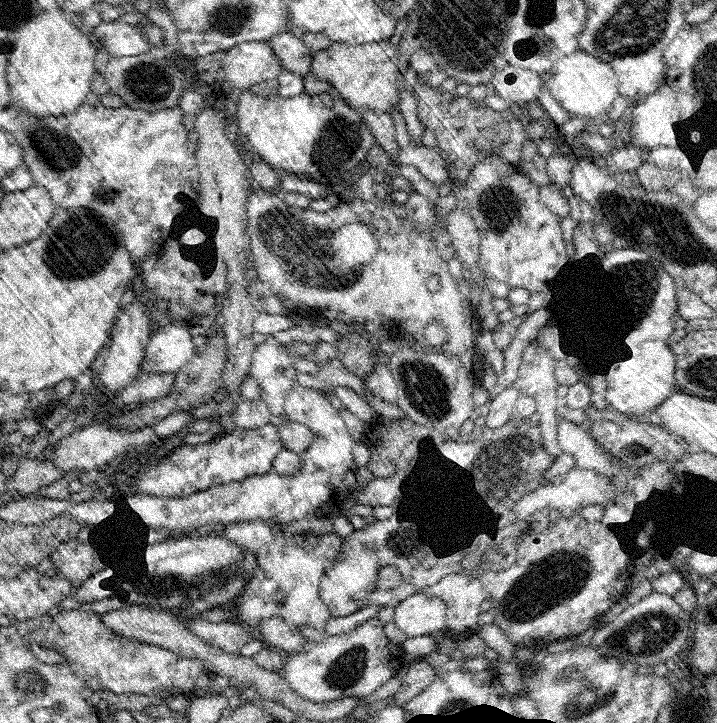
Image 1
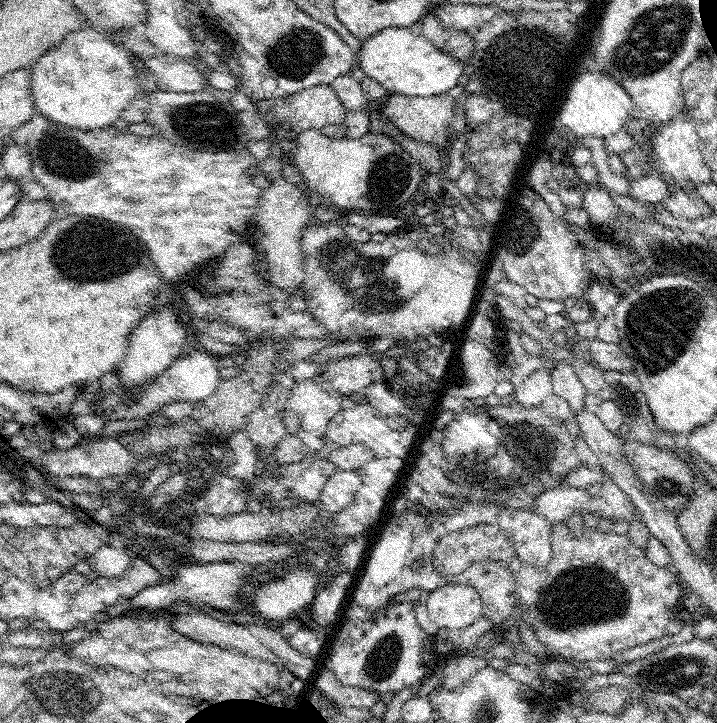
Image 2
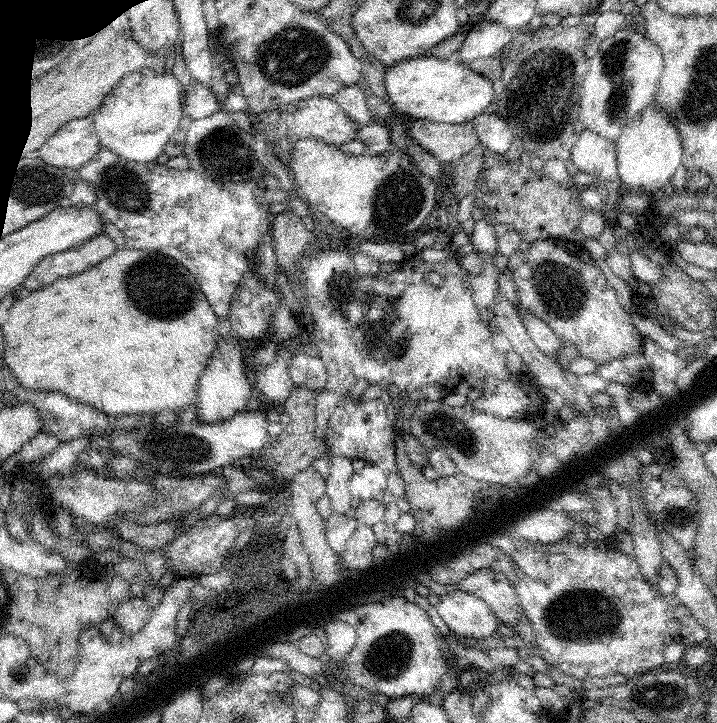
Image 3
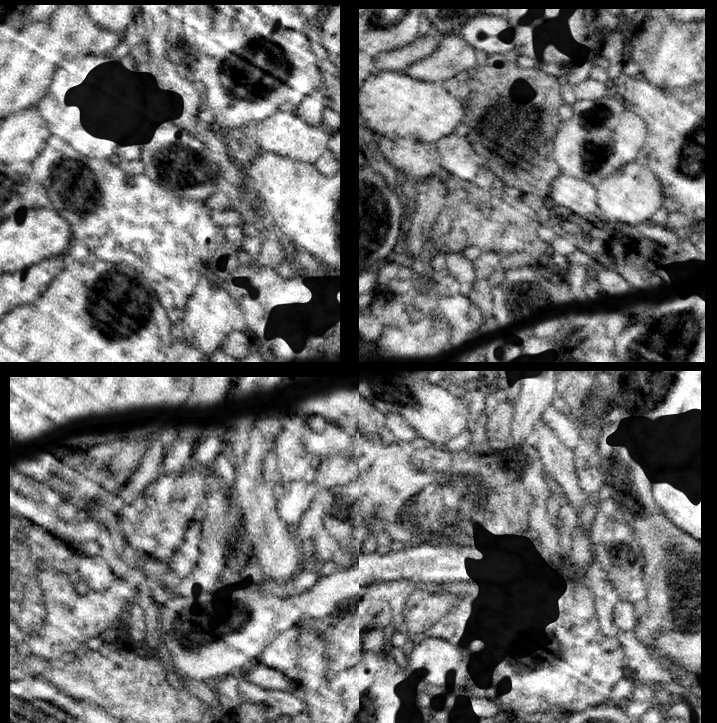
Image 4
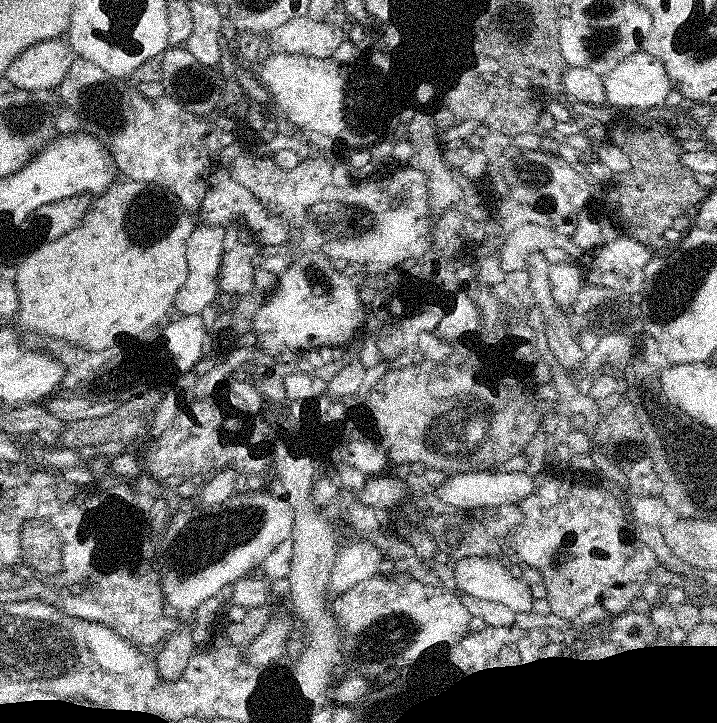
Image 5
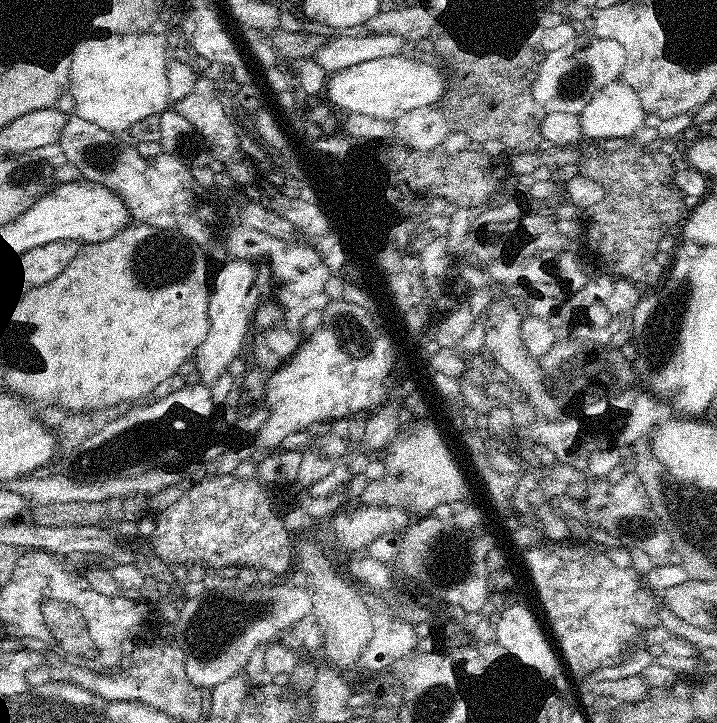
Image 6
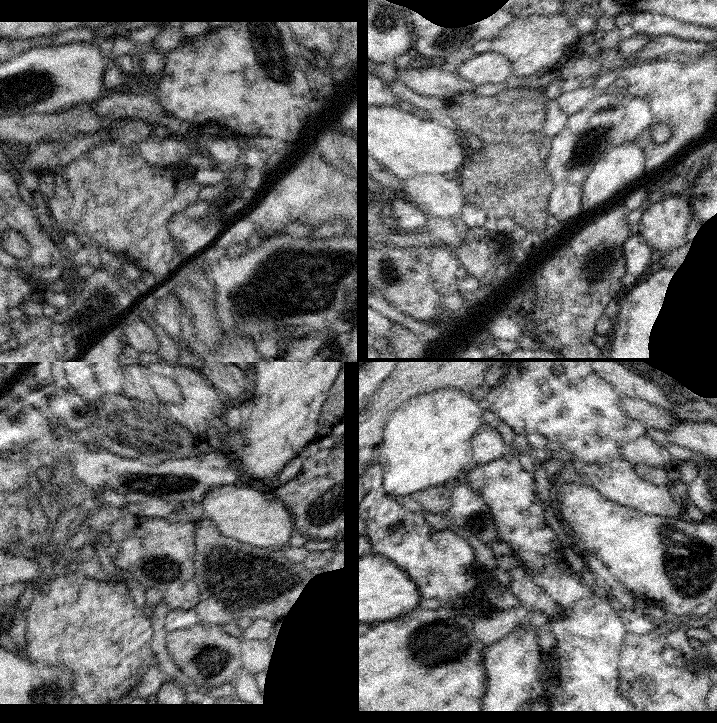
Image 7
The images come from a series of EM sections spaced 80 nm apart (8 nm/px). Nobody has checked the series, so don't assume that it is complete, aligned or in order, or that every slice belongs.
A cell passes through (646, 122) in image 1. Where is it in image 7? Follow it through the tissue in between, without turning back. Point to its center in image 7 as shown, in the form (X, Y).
(666, 222)

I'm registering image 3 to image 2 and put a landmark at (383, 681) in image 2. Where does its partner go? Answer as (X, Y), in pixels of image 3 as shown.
(390, 681)

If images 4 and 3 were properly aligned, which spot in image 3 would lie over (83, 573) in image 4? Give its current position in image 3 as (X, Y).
(118, 612)

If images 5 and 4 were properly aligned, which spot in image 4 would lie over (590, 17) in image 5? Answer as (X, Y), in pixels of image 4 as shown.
(589, 121)

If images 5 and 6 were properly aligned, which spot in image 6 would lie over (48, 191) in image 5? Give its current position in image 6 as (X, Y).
(42, 234)

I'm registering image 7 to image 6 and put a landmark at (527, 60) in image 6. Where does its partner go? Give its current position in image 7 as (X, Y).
(539, 130)

